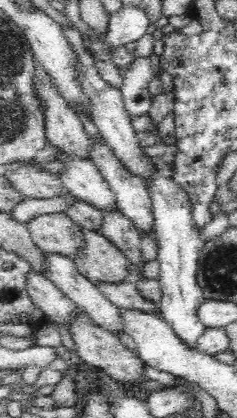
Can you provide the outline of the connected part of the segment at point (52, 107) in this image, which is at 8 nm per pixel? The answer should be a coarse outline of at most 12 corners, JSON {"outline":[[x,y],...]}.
{"outline":[[38,64],[32,88],[47,141],[58,152],[88,158],[80,117]]}

